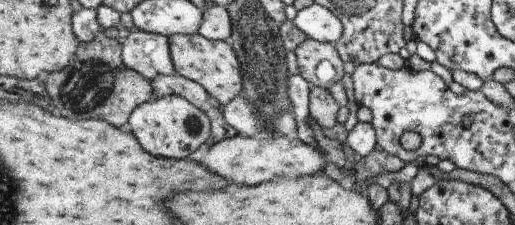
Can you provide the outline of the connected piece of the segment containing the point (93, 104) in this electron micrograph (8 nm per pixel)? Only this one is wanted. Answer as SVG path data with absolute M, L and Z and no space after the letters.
M103 32L92 42L82 43L73 63L65 70L43 78L54 108L58 108L62 116L76 120L99 119L120 127L142 103L153 99L151 81L122 65L120 41L106 38Z

